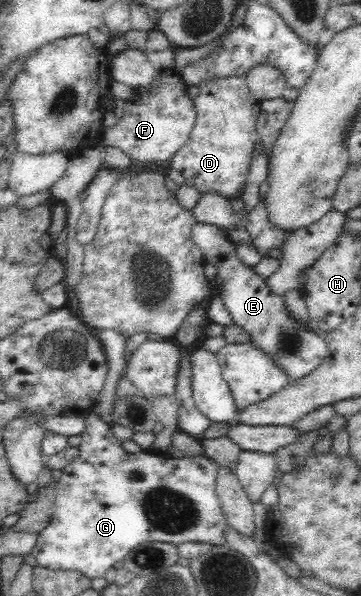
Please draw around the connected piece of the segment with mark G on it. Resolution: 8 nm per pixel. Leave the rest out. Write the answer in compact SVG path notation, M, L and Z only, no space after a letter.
M91 412L84 420L84 429L79 433L81 444L79 445L79 454L76 459L62 470L62 476L56 486L55 513L52 515L50 524L38 533L35 549L31 552L36 558L38 566L44 570L51 571L74 571L76 574L85 575L88 579L102 578L104 574L114 568L119 561L123 561L130 551L139 547L141 543L150 543L150 541L159 541L160 543L172 543L174 546L181 545L188 541L192 543L206 543L208 546L224 546L227 539L227 520L225 519L221 502L216 492L216 477L218 477L218 465L209 457L204 455L182 456L176 458L173 456L162 456L150 454L150 451L140 451L130 454L122 449L121 443L112 435L111 427L106 423L104 418L100 418L100 414Z

